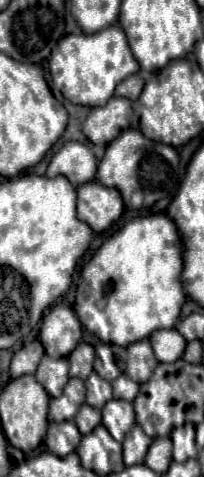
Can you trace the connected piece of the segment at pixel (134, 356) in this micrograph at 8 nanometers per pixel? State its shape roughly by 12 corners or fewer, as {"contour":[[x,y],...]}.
{"contour":[[148,340],[130,344],[126,374],[146,382],[156,368]]}

